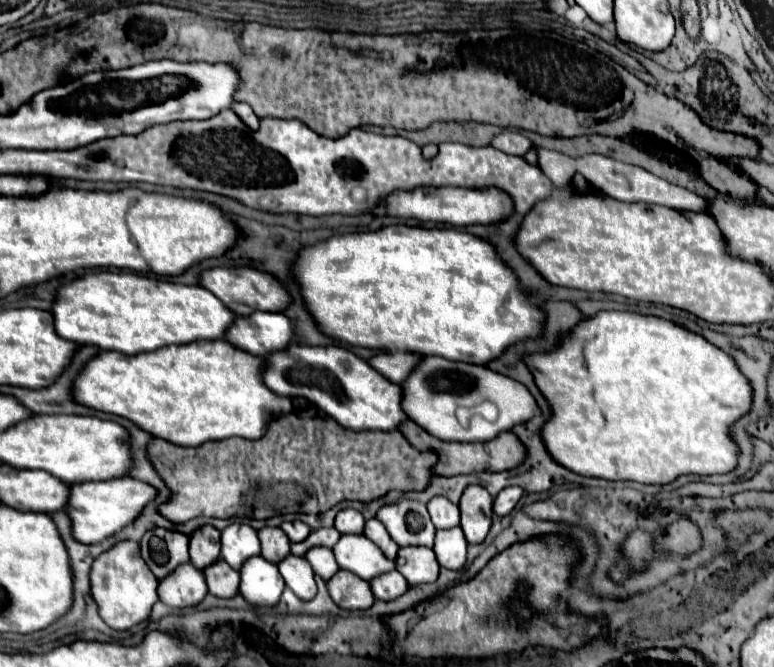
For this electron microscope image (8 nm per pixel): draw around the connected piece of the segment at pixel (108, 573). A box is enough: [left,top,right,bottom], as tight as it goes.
[89,541,159,631]

